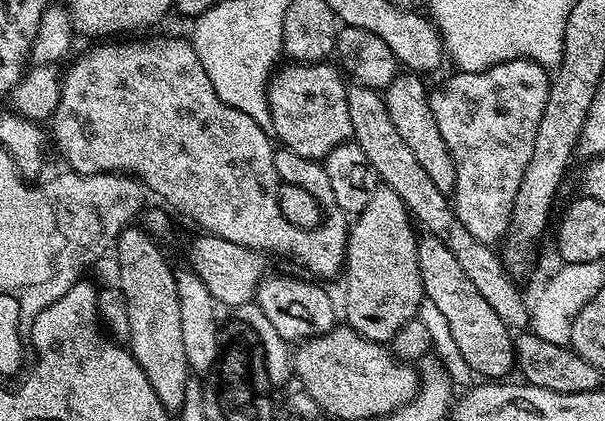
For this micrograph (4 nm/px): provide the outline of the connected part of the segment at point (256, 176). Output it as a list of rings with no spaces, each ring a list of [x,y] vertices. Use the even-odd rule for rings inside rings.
[[[188,38],[121,42],[125,41],[102,42],[102,47],[83,52],[69,68],[64,68],[59,105],[51,120],[51,139],[57,142],[58,153],[69,162],[68,170],[80,175],[132,175],[175,210],[186,211],[202,232],[270,256],[286,255],[318,275],[313,276],[318,280],[329,279],[336,271],[338,274],[345,266],[345,246],[351,230],[346,216],[326,214],[319,226],[310,231],[295,229],[285,220],[275,198],[279,179],[269,156],[270,136],[247,113],[231,109],[215,93],[215,85],[203,73],[192,42]]]

